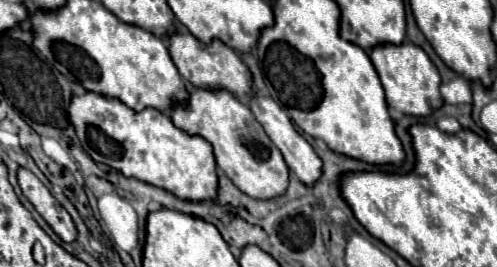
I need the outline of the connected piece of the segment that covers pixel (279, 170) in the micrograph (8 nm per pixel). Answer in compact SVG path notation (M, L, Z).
M194 89L190 91L188 105L178 103L170 111L170 119L184 133L204 137L214 147L218 167L248 197L268 201L286 193L288 183L290 183L288 181L290 171L282 153L270 141L262 125L254 119L248 105L240 101L236 95L232 95L230 91Z

